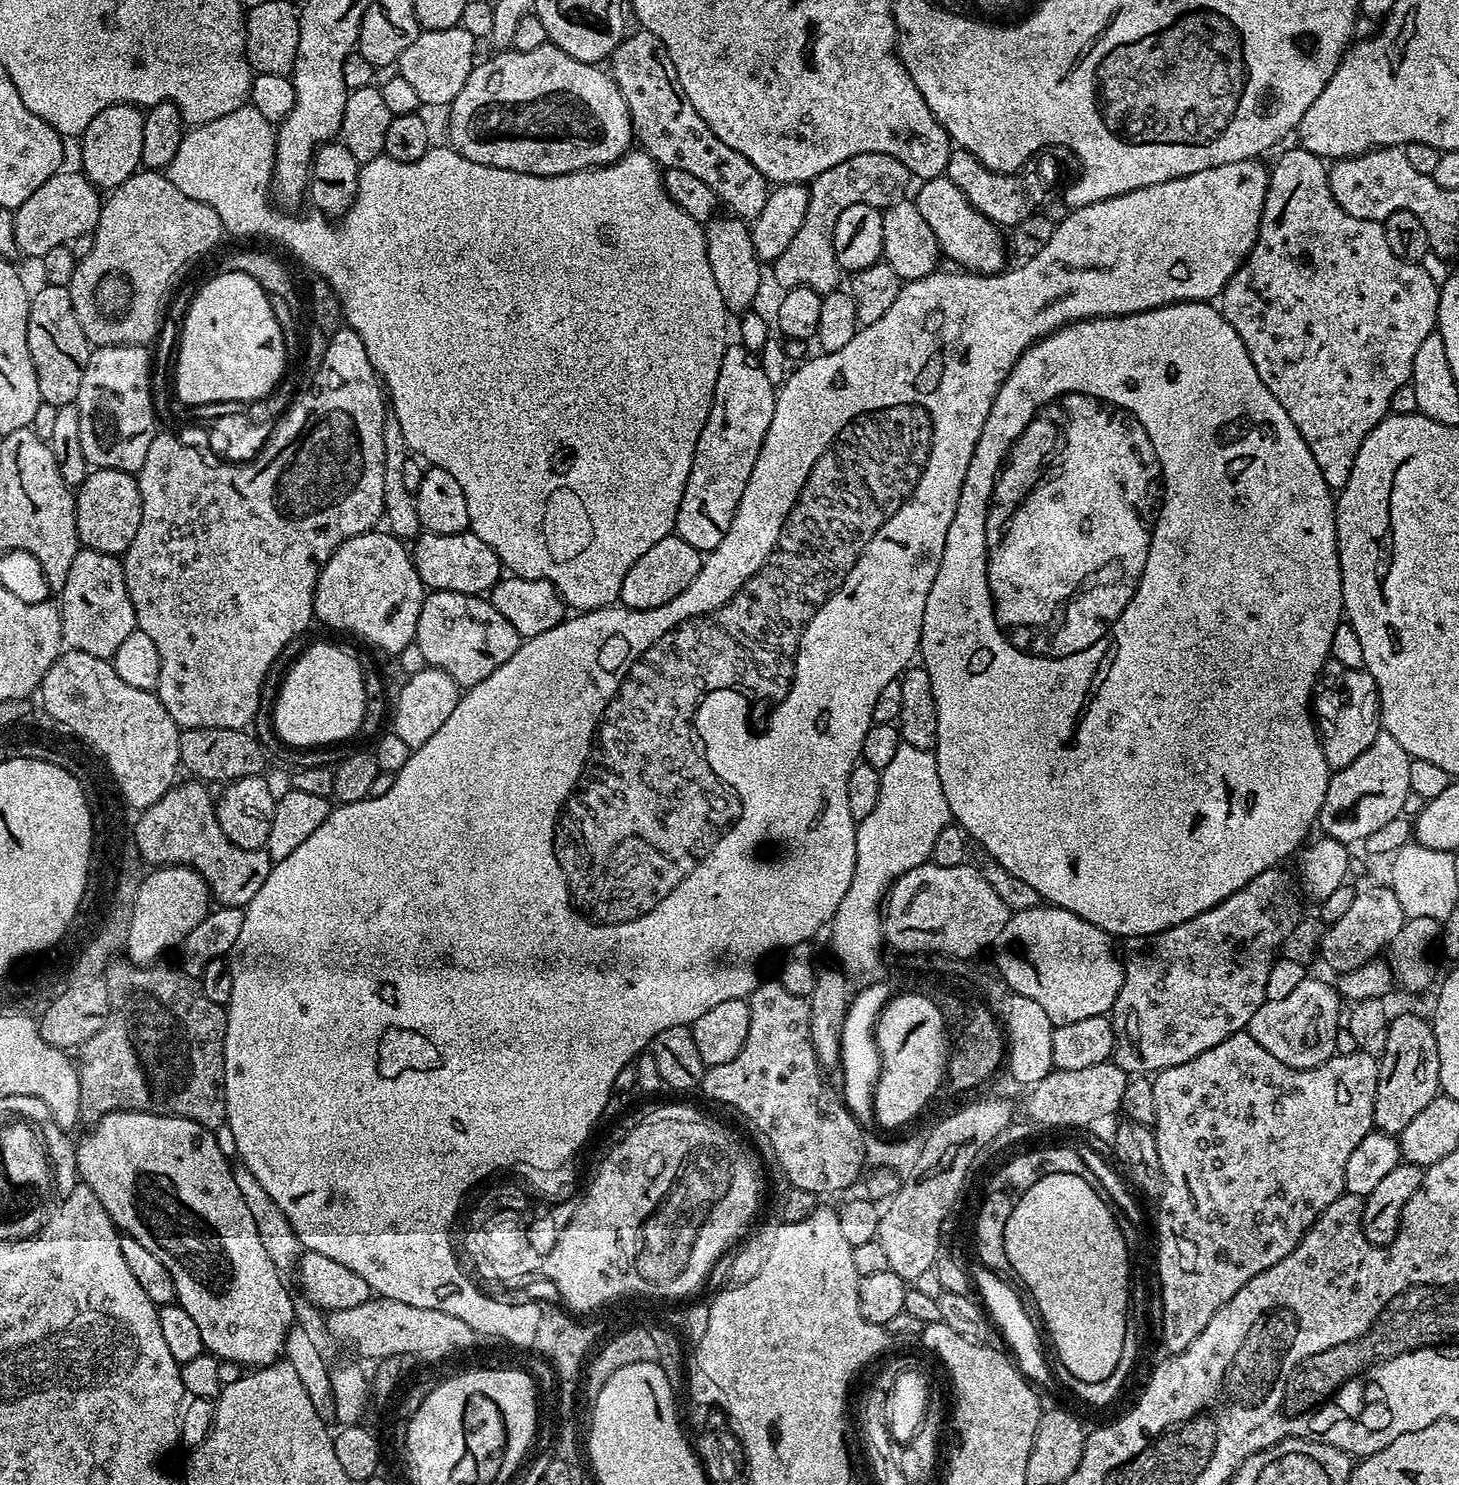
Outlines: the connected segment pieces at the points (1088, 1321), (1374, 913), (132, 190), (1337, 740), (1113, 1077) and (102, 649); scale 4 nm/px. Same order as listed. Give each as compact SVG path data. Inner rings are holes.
M1060 1173L1044 1175L1029 1189L1021 1191L1012 1205L1010 1222L1006 1222L1004 1249L1016 1272L1016 1280L1028 1287L1065 1373L1083 1382L1099 1382L1113 1373L1126 1338L1130 1301L1128 1244L1112 1214L1109 1201L1089 1182Z
M1384 886L1384 888L1364 888L1361 892L1357 891L1353 895L1346 914L1342 914L1342 918L1338 918L1338 922L1325 927L1324 937L1320 943L1318 953L1319 959L1321 961L1324 959L1333 968L1333 973L1336 974L1358 970L1358 966L1366 966L1366 962L1377 959L1383 953L1380 951L1383 948L1385 951L1391 945L1393 938L1398 934L1398 930L1402 930L1405 919L1402 906L1398 906L1398 898L1391 886Z
M137 170L130 178L126 178L126 182L122 182L116 188L111 189L103 197L100 205L100 217L96 223L95 232L91 233L92 245L90 250L83 253L77 259L76 269L70 278L70 282L66 285L70 298L74 302L74 314L78 314L78 322L82 326L82 330L86 334L89 345L99 346L102 344L143 344L151 345L151 340L160 332L160 323L164 320L164 311L168 308L168 299L172 296L172 291L176 288L176 283L180 280L180 275L184 272L187 264L195 262L199 256L204 256L222 237L222 225L218 214L208 204L198 202L194 198L186 198L186 194L182 194L182 190L178 190L178 186L174 186L174 182L170 182L167 175L160 170Z
M1335 662L1329 663L1312 687L1310 708L1314 713L1316 731L1320 734L1322 754L1332 772L1350 766L1350 762L1354 762L1354 758L1358 758L1358 754L1362 754L1362 750L1366 750L1370 742L1374 742L1374 738L1382 731L1380 695L1376 692L1376 680L1364 668L1347 668Z
M1105 1062L1098 1066L1085 1066L1083 1070L1053 1070L1046 1078L1031 1085L1028 1097L1024 1100L1024 1108L1028 1116L1036 1124L1045 1124L1048 1128L1080 1128L1083 1124L1092 1124L1111 1112L1121 1111L1122 1090L1128 1085L1129 1073L1123 1072L1115 1062Z
M81 547L70 562L66 586L59 589L58 596L62 638L69 649L94 654L94 658L111 660L124 639L137 631L134 606L126 590L120 556Z

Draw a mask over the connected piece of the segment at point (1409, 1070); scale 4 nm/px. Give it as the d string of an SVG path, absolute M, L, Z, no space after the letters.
M1414 1014L1396 1015L1389 1021L1386 1050L1379 1057L1378 1086L1373 1125L1377 1131L1398 1136L1411 1118L1428 1106L1440 1092L1440 1059L1431 1023Z

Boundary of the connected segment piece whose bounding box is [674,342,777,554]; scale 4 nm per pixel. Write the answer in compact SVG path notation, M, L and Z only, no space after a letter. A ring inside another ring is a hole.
M732 342L722 354L722 366L718 366L712 409L694 450L690 478L686 478L686 490L682 490L674 529L675 535L690 542L701 554L712 552L726 538L738 502L742 502L742 490L750 482L750 470L758 462L758 450L762 450L766 430L770 430L770 418L774 418L777 389L774 384L772 388L772 380L760 365L760 359L743 344Z

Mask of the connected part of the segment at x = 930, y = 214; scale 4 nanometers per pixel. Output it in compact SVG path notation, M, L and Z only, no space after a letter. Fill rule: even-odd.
M946 175L935 176L926 180L922 190L914 197L918 206L918 214L926 218L930 230L934 230L934 238L938 238L938 246L945 257L953 260L953 265L972 274L995 274L1005 271L1004 252L1006 256L1006 240L1000 237L1002 228L990 218L983 216L967 200L966 194Z

